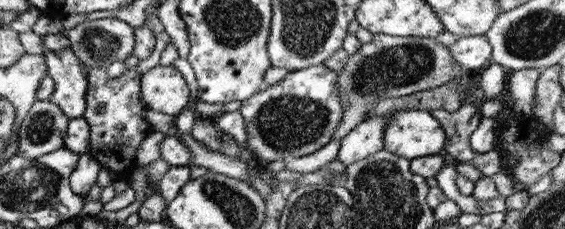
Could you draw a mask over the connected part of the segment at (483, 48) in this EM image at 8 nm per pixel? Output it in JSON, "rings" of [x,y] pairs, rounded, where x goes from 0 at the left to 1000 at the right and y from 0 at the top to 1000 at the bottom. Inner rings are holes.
{"rings":[[[858,153],[809,162],[809,179],[795,205],[795,240],[819,314],[834,310],[865,284],[869,201]]]}

